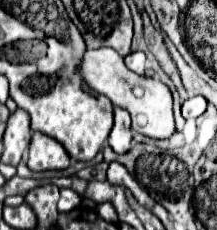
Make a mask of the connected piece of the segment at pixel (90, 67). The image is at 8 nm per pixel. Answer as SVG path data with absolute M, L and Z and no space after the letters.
M98 48L98 50L86 50L82 56L80 66L76 72L82 76L82 80L98 94L112 100L112 104L122 106L132 116L132 130L140 132L148 138L170 138L176 132L174 124L174 110L172 110L172 92L170 88L148 76L140 76L124 66L124 58L114 52L114 48Z

